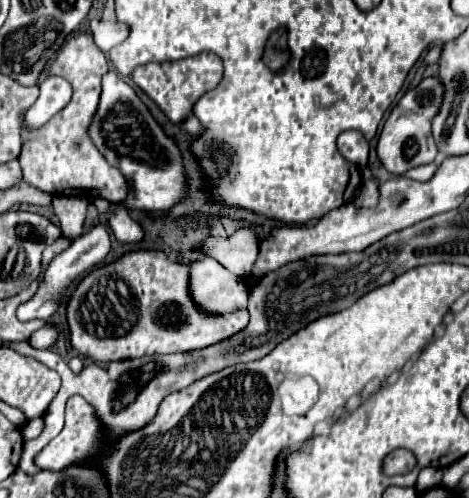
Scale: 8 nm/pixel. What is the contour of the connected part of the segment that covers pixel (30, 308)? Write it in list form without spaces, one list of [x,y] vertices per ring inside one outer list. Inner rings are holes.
[[[95,198],[93,204],[95,204],[95,206],[99,208],[99,212],[101,212],[101,224],[95,226],[95,230],[91,230],[89,234],[85,234],[85,236],[73,240],[71,246],[69,246],[65,252],[57,254],[57,256],[51,260],[51,266],[49,266],[49,270],[45,272],[45,280],[43,280],[43,284],[39,286],[37,294],[35,294],[31,300],[23,302],[23,304],[17,308],[17,318],[19,318],[21,322],[27,322],[27,320],[47,320],[47,318],[57,310],[59,298],[65,298],[65,296],[67,296],[69,284],[73,284],[73,282],[77,282],[79,278],[83,278],[89,270],[93,270],[95,266],[99,266],[99,264],[105,260],[105,256],[109,254],[109,250],[111,250],[111,242],[109,242],[109,234],[107,234],[107,210],[109,210],[109,202],[105,202],[103,198]]]

